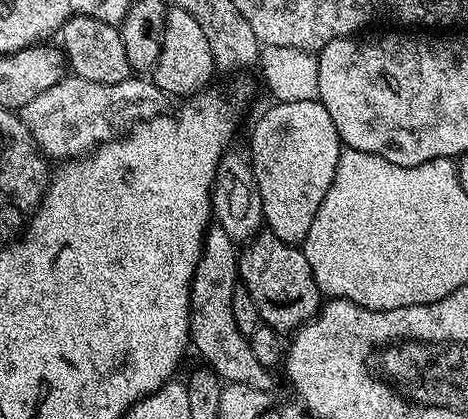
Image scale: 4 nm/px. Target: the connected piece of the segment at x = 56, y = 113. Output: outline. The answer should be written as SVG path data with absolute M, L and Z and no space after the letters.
M68 76L53 84L49 92L41 92L41 96L29 100L22 108L21 117L40 154L51 160L70 160L86 155L96 144L108 141L132 120L154 115L159 108L155 106L163 101L163 91L143 76L132 76L117 84L93 84L93 80Z

